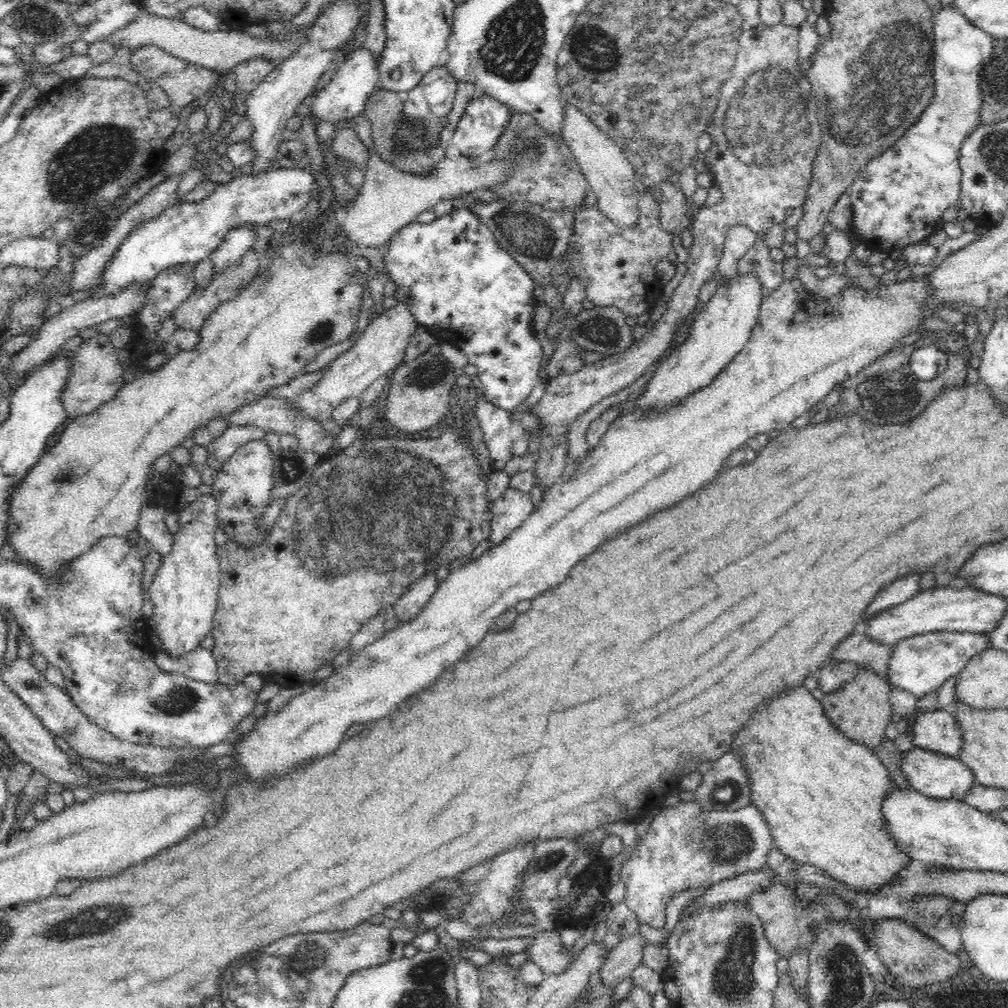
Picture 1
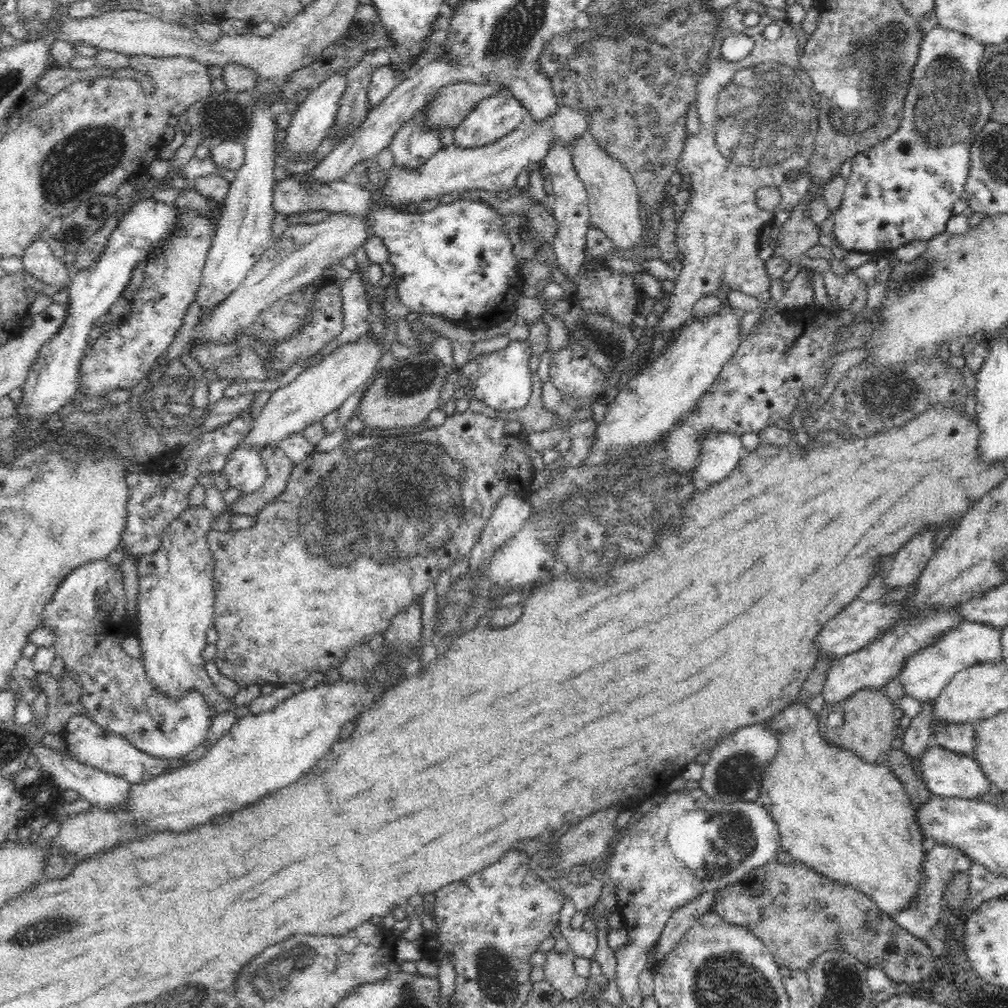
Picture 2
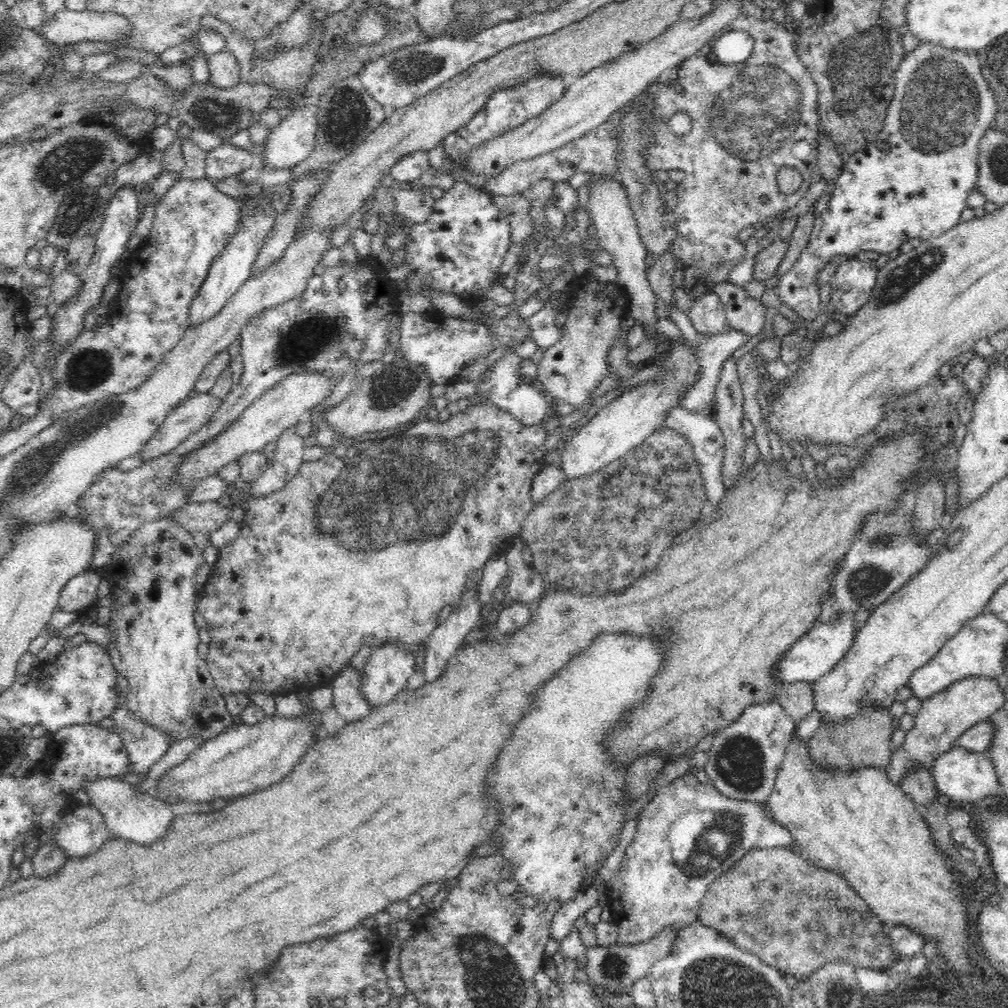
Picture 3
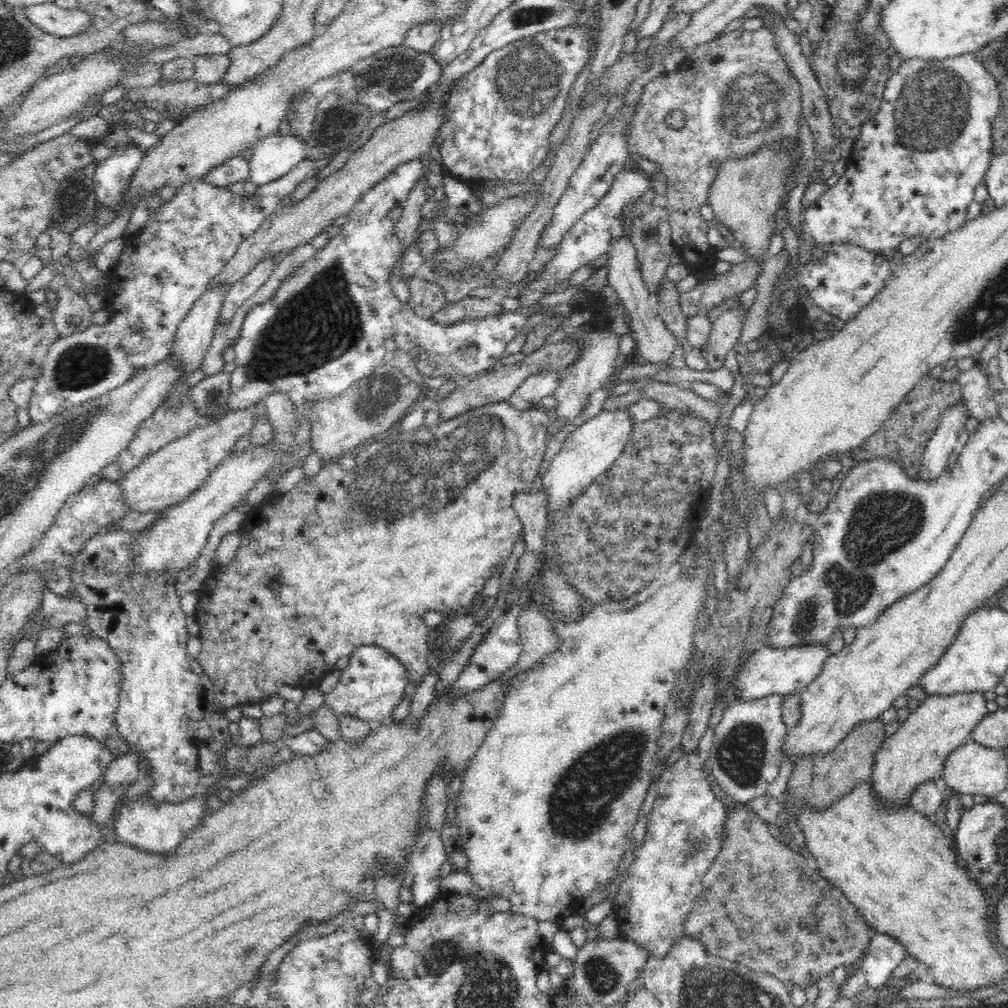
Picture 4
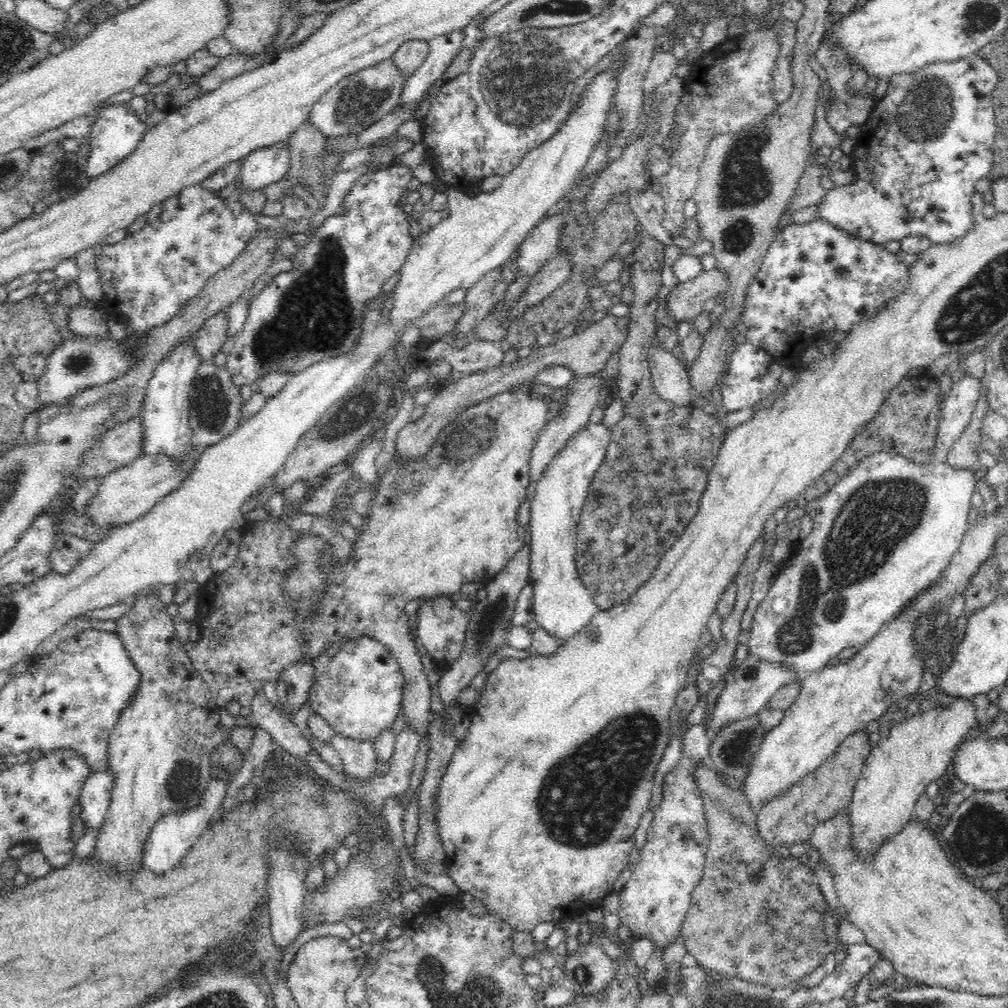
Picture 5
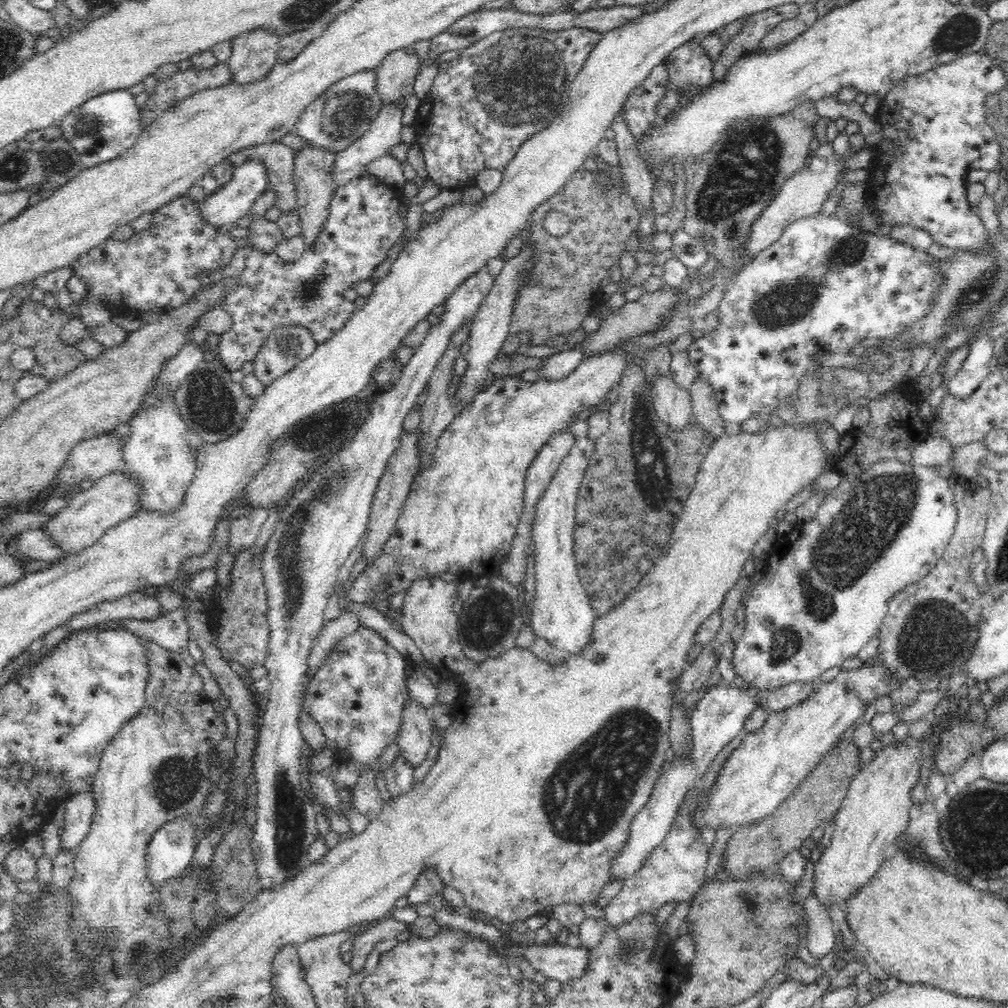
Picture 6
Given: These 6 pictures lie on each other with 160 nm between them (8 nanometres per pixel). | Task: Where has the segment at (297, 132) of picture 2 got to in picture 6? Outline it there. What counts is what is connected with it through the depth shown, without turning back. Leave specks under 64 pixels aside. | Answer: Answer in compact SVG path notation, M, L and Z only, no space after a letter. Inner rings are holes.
M246 160L246 162L235 168L230 182L219 188L212 195L208 195L204 202L200 202L200 213L208 224L212 226L235 226L236 220L250 215L250 210L256 200L268 190L269 182L267 170L261 160Z

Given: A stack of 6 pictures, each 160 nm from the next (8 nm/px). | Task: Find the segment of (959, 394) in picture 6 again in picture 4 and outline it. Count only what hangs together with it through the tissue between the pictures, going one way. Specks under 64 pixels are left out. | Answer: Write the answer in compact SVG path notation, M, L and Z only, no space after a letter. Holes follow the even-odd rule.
M964 400L950 405L941 412L938 426L926 443L921 458L922 466L919 474L922 479L932 482L947 471L950 455L958 442L960 430L965 429L968 416L969 412L964 405Z

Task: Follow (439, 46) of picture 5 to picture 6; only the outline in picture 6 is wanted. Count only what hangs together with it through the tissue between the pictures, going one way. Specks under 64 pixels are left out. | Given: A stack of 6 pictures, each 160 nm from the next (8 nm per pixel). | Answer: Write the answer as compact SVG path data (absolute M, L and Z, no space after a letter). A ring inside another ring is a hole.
M391 103L390 105L383 107L380 114L371 122L367 132L363 134L362 138L356 140L354 144L341 150L335 156L331 177L333 178L336 189L342 188L344 184L348 184L352 178L360 176L364 171L364 168L366 168L370 162L374 163L377 158L384 156L384 154L387 154L396 145L401 144L401 130L404 127L404 122L402 121L404 106L406 105Z

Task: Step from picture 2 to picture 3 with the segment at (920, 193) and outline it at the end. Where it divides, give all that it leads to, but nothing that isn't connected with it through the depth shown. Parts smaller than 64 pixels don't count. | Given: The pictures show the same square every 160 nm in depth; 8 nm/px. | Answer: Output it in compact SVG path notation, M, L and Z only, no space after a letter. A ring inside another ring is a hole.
M922 42L900 63L899 70L896 70L896 92L894 92L894 98L892 98L892 102L888 106L888 111L886 111L886 120L884 120L884 128L880 132L879 141L868 142L851 156L845 157L845 164L835 182L835 191L828 202L828 208L822 214L814 217L808 246L802 250L793 266L780 277L779 284L775 289L779 299L784 304L788 304L790 309L798 312L799 316L807 320L807 323L814 323L822 315L816 278L818 278L819 270L829 263L832 256L837 254L850 256L856 255L858 252L872 252L872 250L878 252L878 254L890 255L890 253L898 250L903 242L908 242L911 238L918 237L926 240L930 237L938 237L960 222L961 214L967 208L968 198L976 190L980 142L985 133L991 128L991 123L995 120L994 116L996 116L996 98L994 98L994 94L992 94L992 90L990 90L990 86L988 86L988 82L986 82L981 72L982 68L980 68L978 56L980 54L976 50L946 50L943 46L938 46L933 44L933 42Z

